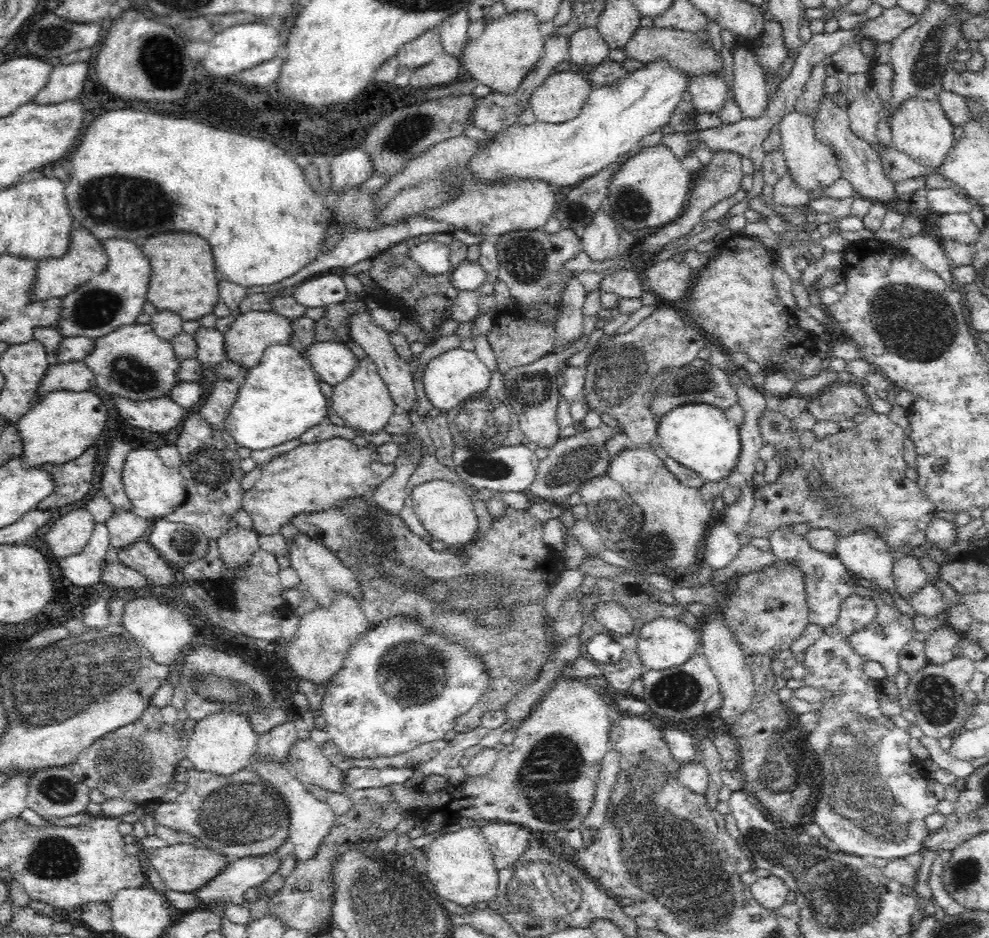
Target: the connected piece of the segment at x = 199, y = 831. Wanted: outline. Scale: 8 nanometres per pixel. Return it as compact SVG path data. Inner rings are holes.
M248 768L232 776L219 776L212 772L197 772L193 769L188 771L186 785L185 792L180 793L174 802L160 802L153 816L155 824L178 832L188 832L204 842L208 848L221 852L231 860L246 856L264 856L287 842L289 822L284 797L276 788Z

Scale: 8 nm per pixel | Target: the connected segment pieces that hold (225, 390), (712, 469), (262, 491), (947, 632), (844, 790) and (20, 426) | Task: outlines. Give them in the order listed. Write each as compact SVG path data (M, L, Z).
M228 379L218 380L210 387L199 413L215 430L224 430L224 419L237 397L239 387Z
M706 403L683 404L664 414L658 421L656 440L677 463L692 469L706 482L718 482L729 476L741 451L740 428L728 420L723 410Z
M346 438L324 442L301 443L294 449L273 457L261 468L260 478L242 495L244 510L250 514L259 534L278 533L283 524L300 513L313 513L339 507L344 499L369 499L373 490L393 473L393 464L380 462L377 451L357 446Z
M940 627L929 633L925 642L925 654L930 664L948 664L955 658L952 653L960 636L951 627Z
M858 595L848 596L844 598L840 604L839 616L835 622L835 625L824 629L824 635L820 636L820 639L808 648L805 652L805 661L803 662L806 665L806 675L803 676L804 687L810 686L820 691L838 691L844 693L844 695L839 698L832 698L829 700L822 700L817 704L816 710L814 712L819 712L819 724L816 725L816 728L805 737L803 746L805 747L805 752L808 752L810 759L814 760L814 769L817 774L817 779L820 781L818 788L814 790L813 793L816 793L815 798L813 799L812 807L812 816L810 817L810 822L815 822L820 826L822 832L827 836L831 841L831 846L843 853L861 856L869 859L875 858L886 858L886 860L894 860L899 858L904 858L909 854L916 854L916 852L922 852L924 839L930 834L926 823L924 823L924 818L930 816L937 812L937 804L939 800L928 788L928 772L923 766L921 766L922 761L914 757L913 752L908 747L909 743L909 732L904 729L900 729L894 722L890 719L889 716L885 715L884 709L881 707L879 702L879 696L882 694L880 692L880 682L870 679L864 673L865 661L850 647L850 644L847 642L847 639L856 632L867 628L876 617L877 605L871 598L866 598Z
M55 390L45 394L38 404L25 412L15 425L22 440L23 467L43 464L64 464L78 458L95 440L103 435L108 408L100 396L92 391Z

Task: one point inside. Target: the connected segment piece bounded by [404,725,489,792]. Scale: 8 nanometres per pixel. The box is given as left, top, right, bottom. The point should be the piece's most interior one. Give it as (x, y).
(446, 764)

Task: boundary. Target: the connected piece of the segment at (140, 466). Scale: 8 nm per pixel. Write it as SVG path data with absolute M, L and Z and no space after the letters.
M132 449L122 467L125 493L132 501L133 511L139 517L156 521L176 510L186 500L187 484L177 468L168 468L154 450Z

